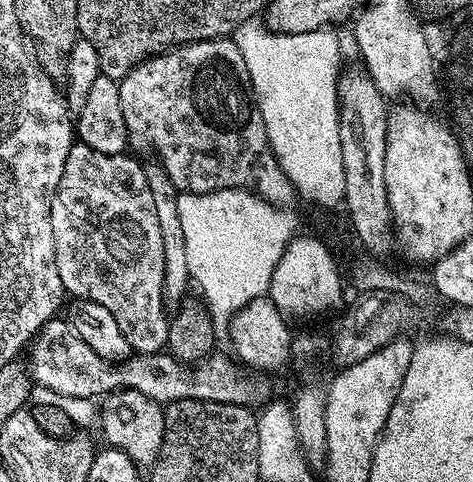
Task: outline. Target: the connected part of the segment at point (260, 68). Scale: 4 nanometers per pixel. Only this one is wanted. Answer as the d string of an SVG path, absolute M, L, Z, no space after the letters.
M241 24L232 40L244 73L246 68L269 151L301 200L315 201L312 203L318 207L341 206L346 172L338 139L338 41L329 28L303 34L269 33L264 26L254 24Z

